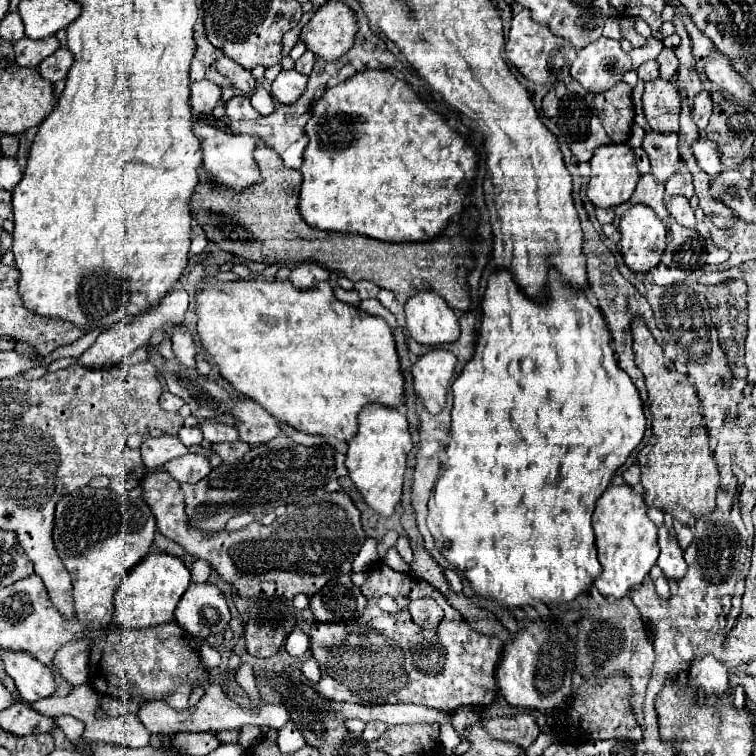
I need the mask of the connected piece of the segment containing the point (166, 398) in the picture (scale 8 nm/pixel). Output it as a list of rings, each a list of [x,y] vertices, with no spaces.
[[[164,391],[162,397],[160,397],[160,407],[162,407],[164,411],[178,411],[182,405],[184,405],[184,401],[182,401],[180,397],[168,393],[168,391]]]

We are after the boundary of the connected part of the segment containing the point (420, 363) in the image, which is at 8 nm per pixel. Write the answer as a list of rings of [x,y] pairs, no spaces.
[[[432,349],[412,365],[414,391],[430,413],[440,413],[446,405],[448,383],[454,375],[456,357],[446,349]]]

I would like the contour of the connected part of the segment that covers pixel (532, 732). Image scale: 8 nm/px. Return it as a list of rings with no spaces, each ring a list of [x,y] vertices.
[[[520,713],[516,717],[498,717],[482,721],[486,731],[500,741],[510,741],[520,747],[528,747],[540,733],[536,717],[530,713]]]

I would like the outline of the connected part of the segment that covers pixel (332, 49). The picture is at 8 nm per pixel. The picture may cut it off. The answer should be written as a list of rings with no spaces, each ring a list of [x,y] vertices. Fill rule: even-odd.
[[[328,1],[306,21],[300,41],[324,61],[336,61],[352,47],[356,31],[358,25],[352,9],[340,1]]]

